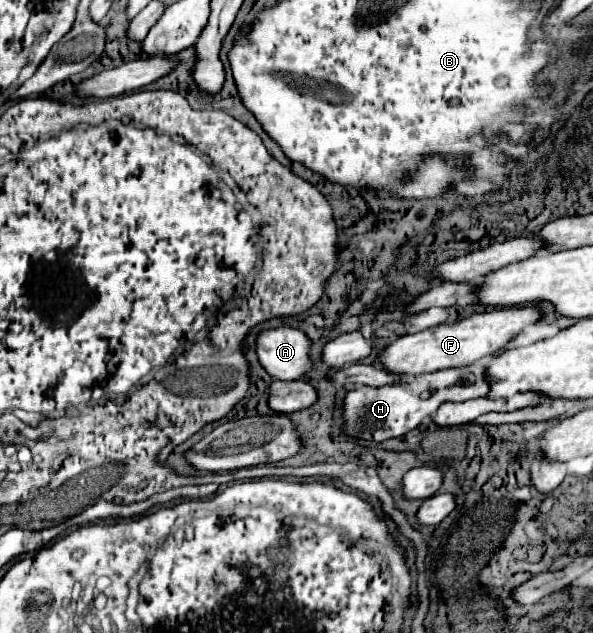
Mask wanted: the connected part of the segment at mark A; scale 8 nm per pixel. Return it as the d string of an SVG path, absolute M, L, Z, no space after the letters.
M279 326L257 334L255 352L273 380L301 380L311 370L309 344L301 330Z

